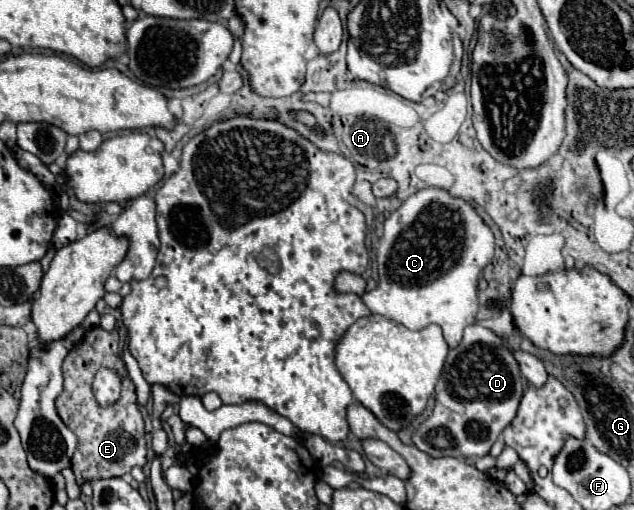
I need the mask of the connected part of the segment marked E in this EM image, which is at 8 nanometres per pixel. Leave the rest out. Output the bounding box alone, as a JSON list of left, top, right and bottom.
[55,326,147,484]

